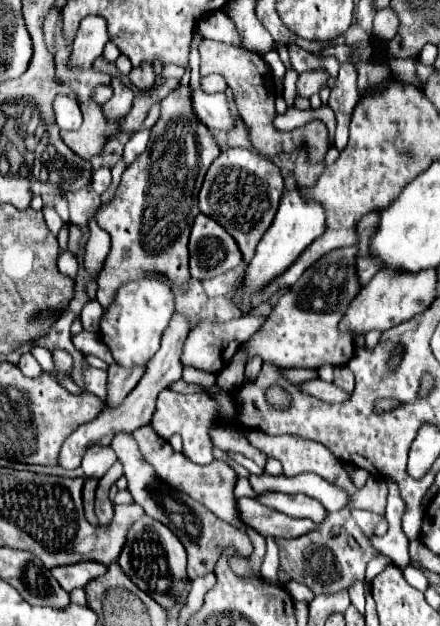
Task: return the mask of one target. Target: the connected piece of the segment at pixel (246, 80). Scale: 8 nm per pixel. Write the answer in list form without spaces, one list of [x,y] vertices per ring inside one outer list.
[[[202,40],[200,44],[200,75],[222,74],[228,82],[228,86],[234,92],[234,102],[238,108],[238,114],[248,130],[250,144],[256,152],[266,156],[276,156],[284,152],[294,152],[298,148],[304,148],[308,152],[308,164],[318,164],[324,160],[328,152],[328,132],[322,120],[312,120],[308,126],[296,128],[296,132],[284,132],[274,128],[274,74],[270,66],[266,66],[264,58],[248,52],[240,46],[232,46],[226,42],[216,40]]]

